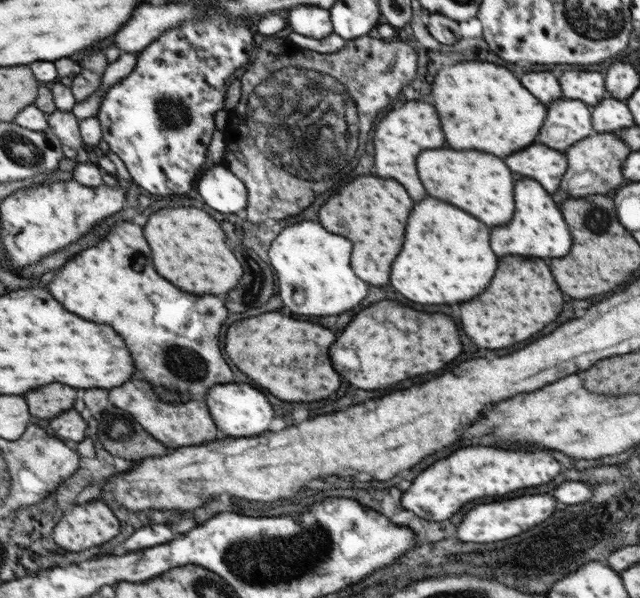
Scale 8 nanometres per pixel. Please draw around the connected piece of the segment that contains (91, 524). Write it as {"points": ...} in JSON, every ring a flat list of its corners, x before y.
{"points":[[87,502,65,512,53,530,55,542,69,550,81,552,91,546,109,542,119,534,119,520,103,502]]}

